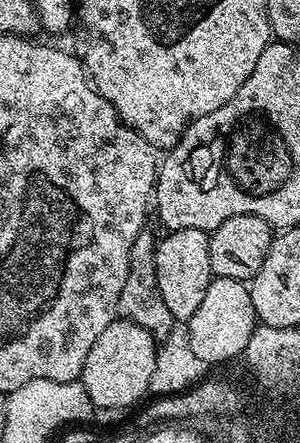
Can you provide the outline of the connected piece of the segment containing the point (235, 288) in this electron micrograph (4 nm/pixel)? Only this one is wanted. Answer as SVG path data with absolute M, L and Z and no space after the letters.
M214 277L207 287L207 295L203 295L203 303L199 303L195 315L191 315L187 323L189 349L209 365L229 361L232 357L240 358L258 324L255 307L251 307L249 285L235 279Z

